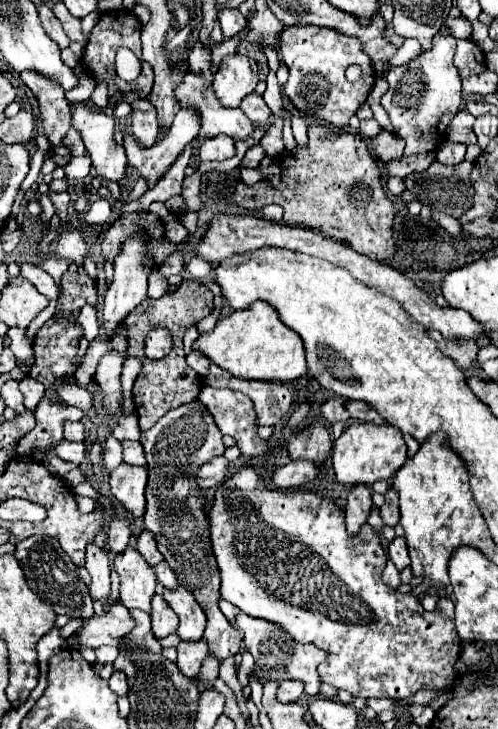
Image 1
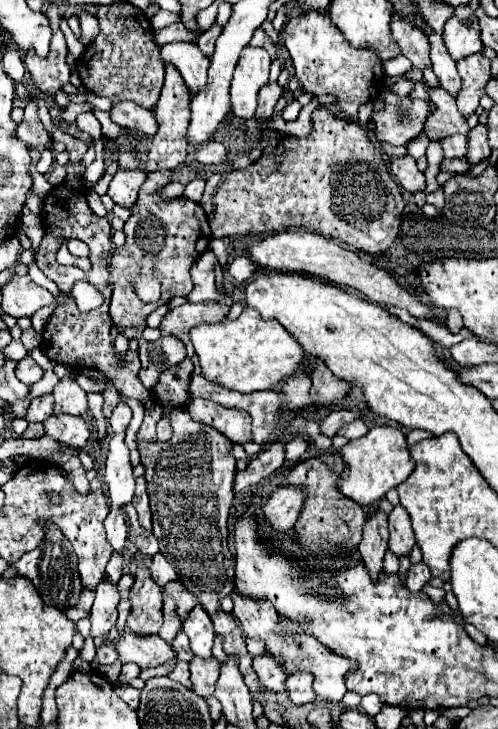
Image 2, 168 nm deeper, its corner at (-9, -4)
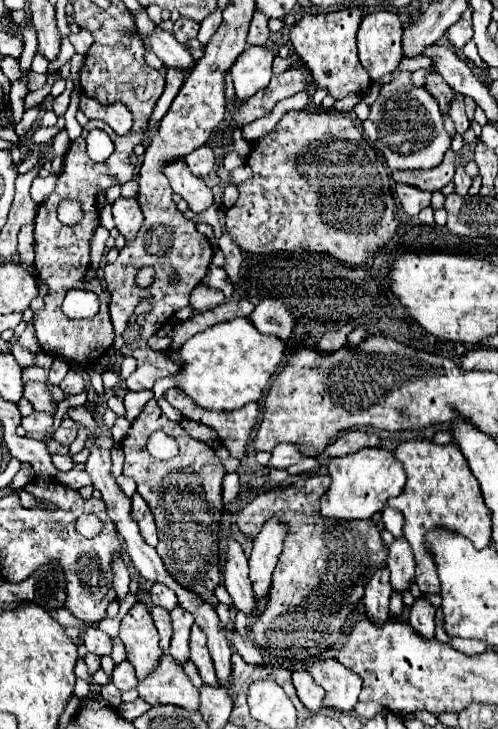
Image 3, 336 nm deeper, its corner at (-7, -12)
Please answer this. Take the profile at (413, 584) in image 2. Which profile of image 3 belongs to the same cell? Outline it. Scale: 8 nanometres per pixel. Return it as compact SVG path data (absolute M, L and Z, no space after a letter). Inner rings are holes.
M418 598L410 608L410 626L422 638L434 638L434 614L436 610L426 602L426 598Z

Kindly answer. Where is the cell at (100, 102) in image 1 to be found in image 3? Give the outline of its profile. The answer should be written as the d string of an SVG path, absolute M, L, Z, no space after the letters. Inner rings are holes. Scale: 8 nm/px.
M65 129L60 130L54 137L52 153L54 156L64 156L69 147L70 139Z

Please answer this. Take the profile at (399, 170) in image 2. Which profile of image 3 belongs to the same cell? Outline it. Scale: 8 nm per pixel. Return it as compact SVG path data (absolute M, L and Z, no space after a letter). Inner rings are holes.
M398 184L394 192L396 192L396 198L398 198L400 206L404 208L404 212L408 216L416 216L420 210L424 210L424 208L430 206L432 192L428 192L428 190L418 190L414 186Z

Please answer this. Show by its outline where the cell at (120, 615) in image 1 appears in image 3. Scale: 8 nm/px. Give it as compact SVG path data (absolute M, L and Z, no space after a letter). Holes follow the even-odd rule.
M168 654L162 656L158 668L138 682L138 698L150 706L172 704L186 710L198 710L198 688L188 680L182 666L178 666Z

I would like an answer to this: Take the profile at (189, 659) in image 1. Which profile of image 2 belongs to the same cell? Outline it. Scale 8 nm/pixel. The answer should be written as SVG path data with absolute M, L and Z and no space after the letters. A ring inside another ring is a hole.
M194 656L190 660L190 680L192 680L192 690L198 696L208 696L214 692L216 680L218 680L218 670L220 670L220 662L212 656L210 660L198 658Z

